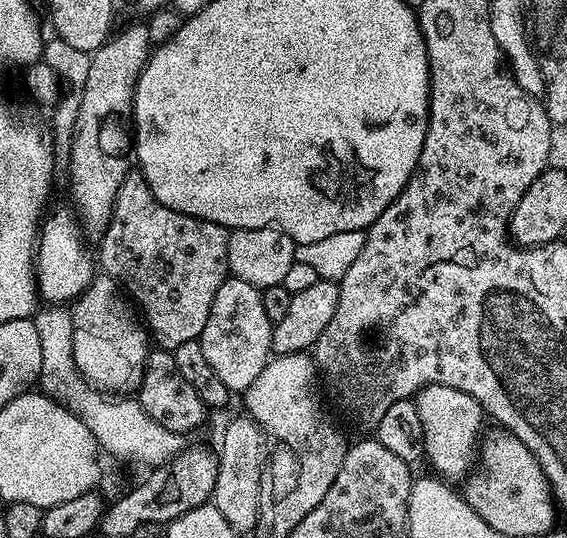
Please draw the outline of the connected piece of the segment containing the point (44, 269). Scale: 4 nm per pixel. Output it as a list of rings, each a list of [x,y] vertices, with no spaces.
[[[70,209],[55,210],[42,219],[35,251],[35,285],[40,299],[47,304],[71,304],[75,299],[84,294],[91,286],[92,278],[96,277],[97,266],[93,261],[93,254],[87,251],[84,231],[81,229],[80,220]]]

